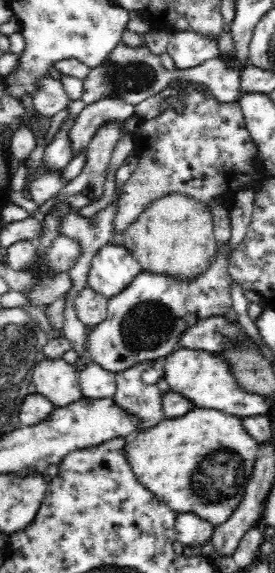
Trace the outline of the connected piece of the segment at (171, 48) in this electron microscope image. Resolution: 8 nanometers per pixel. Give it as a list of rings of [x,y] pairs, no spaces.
[[[170,31],[167,53],[173,59],[173,69],[184,71],[195,68],[206,60],[221,57],[218,43],[209,42],[189,31]]]

